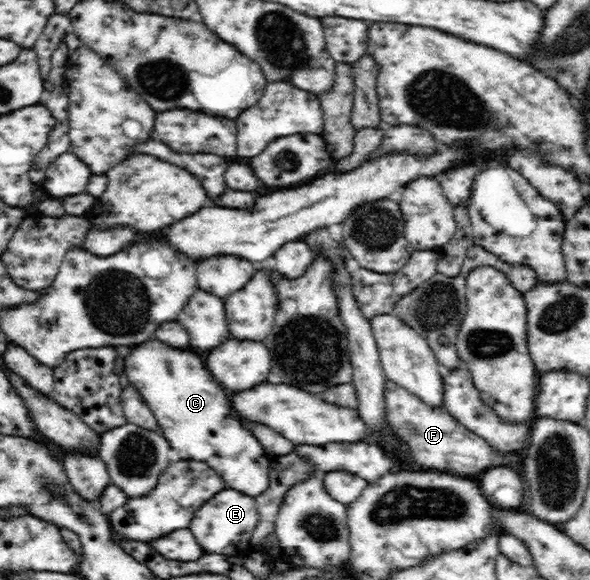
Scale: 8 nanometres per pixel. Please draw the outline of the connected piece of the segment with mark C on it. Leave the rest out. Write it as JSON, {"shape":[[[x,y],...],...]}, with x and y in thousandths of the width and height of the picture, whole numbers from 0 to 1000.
{"shape":[[[258,586],[220,603],[220,610],[205,617],[203,634],[214,643],[220,666],[232,669],[253,698],[271,748],[290,767],[295,790],[347,797],[375,822],[385,841],[400,843],[425,857],[437,855],[456,840],[456,783],[419,741],[415,729],[407,721],[397,721],[400,712],[383,672],[359,652],[359,645],[349,641],[346,624],[332,610],[298,603],[268,586]]]}

